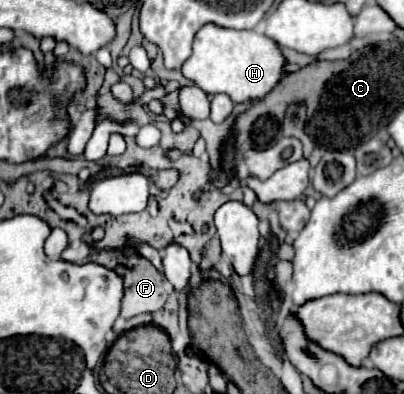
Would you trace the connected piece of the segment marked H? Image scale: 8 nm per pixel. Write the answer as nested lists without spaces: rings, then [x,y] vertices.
[[[206,23],[194,35],[192,55],[182,63],[180,73],[208,95],[226,93],[234,103],[246,103],[262,99],[274,89],[282,79],[284,63],[286,59],[282,57],[278,43],[270,41],[270,37],[256,31],[238,31]]]

